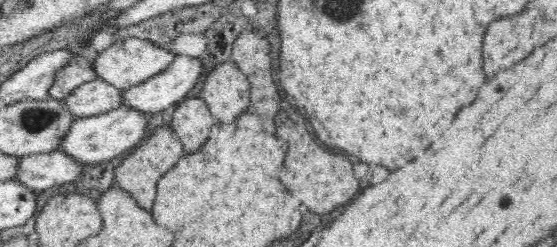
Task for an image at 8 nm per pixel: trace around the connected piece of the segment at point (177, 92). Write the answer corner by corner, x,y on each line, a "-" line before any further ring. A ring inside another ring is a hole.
178,55
174,60
159,73
150,77
147,81
131,86
129,89
122,90
120,95
123,98
123,107
127,109
136,109
136,111
152,115
154,113
167,112
171,105
177,101
183,101
193,89
195,82
203,73
199,57
189,57
188,55

